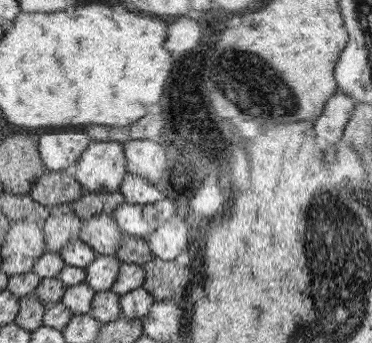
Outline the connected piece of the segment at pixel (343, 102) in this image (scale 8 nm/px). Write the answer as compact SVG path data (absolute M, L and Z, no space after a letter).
M340 90L327 100L322 114L315 120L316 137L324 145L341 145L345 126L355 110L356 101Z

